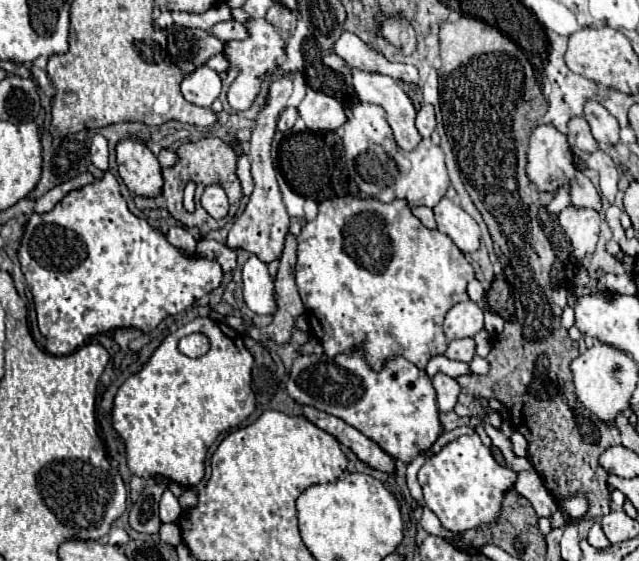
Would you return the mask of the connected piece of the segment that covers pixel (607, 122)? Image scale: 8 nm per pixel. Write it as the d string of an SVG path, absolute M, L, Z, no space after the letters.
M588 99L584 103L584 119L588 121L592 135L600 145L614 145L618 141L618 121L598 101Z

